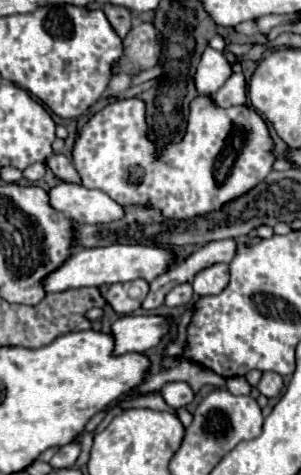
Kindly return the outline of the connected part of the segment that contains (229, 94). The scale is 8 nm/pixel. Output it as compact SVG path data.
M232 74L224 86L212 96L220 108L230 108L246 102L246 80L244 74Z

